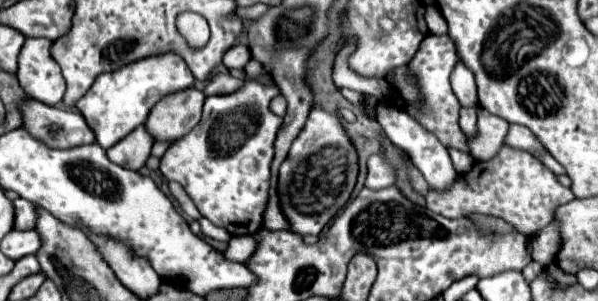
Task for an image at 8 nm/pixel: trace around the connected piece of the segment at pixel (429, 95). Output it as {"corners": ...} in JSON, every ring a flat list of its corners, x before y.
{"corners":[[428,35,418,53,414,55,414,59,410,61,410,71,414,71,418,75,418,85,420,85,420,91,422,91,422,97,424,97,424,105,422,109,412,109,412,107,406,107,406,101,402,97,394,99,392,103,398,105,400,109,406,109,406,113,410,113,416,121,420,121,426,129,430,129,430,133,434,133,442,145,446,147,456,147,460,151,468,151,466,147,466,137,462,135,460,131,460,125,458,125,458,111,460,111,460,103,450,87,450,71,454,69,458,61,458,55,456,55,456,47,454,47,454,41,444,35,444,37,436,37,436,35]]}

